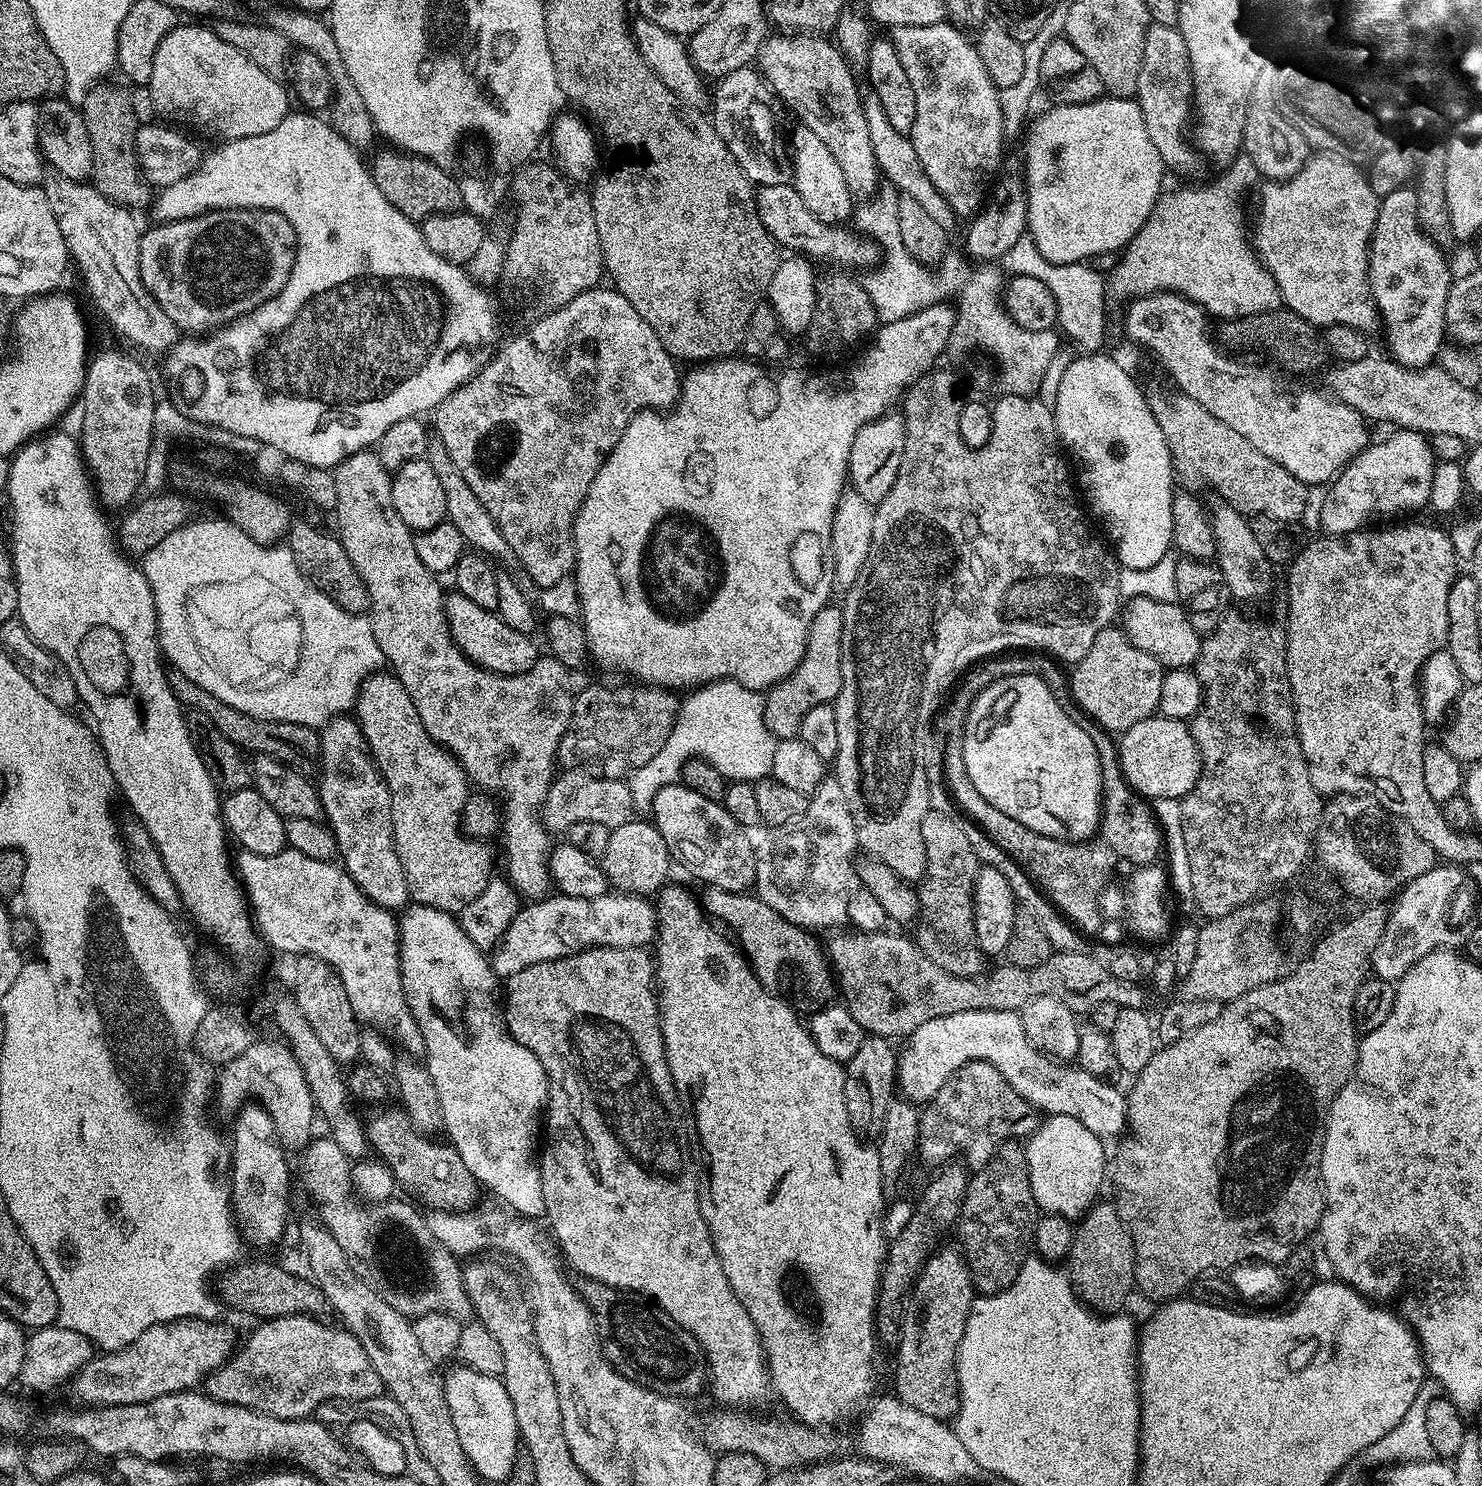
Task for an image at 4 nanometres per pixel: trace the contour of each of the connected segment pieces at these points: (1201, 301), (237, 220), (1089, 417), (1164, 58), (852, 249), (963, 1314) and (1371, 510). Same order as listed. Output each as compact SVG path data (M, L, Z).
M1240 154L1224 171L1224 176L1205 188L1180 188L1177 192L1165 191L1161 195L1138 234L1134 234L1132 241L1119 253L1120 261L1106 272L1107 295L1113 301L1128 302L1152 292L1176 292L1199 304L1212 318L1257 316L1262 312L1275 312L1281 307L1278 286L1256 256L1246 220L1244 224L1244 212L1240 209L1240 195L1247 190L1252 179L1257 179L1257 170L1248 156Z
M222 208L194 218L160 222L155 226L157 228L152 228L149 232L147 229L140 237L140 273L142 274L142 282L146 286L148 293L156 299L158 306L162 306L166 318L170 318L170 322L174 322L181 333L211 334L217 329L223 328L224 325L240 319L241 316L247 316L255 308L262 306L270 298L277 296L282 290L282 286L286 286L286 282L290 278L290 270L294 266L294 258L296 257L296 235L294 234L294 228L290 226L290 222L286 222L286 218L282 218L282 214L277 212L270 212L261 208Z
M1080 354L1077 360L1072 360L1065 366L1064 373L1056 384L1056 404L1051 405L1052 415L1056 418L1056 434L1067 455L1080 463L1079 487L1082 489L1083 499L1086 504L1088 499L1087 507L1090 512L1092 507L1093 512L1091 515L1100 519L1105 532L1103 535L1121 569L1146 570L1154 566L1154 562L1162 562L1162 558L1169 555L1173 547L1172 455L1166 446L1162 426L1158 426L1150 410L1145 389L1140 389L1132 381L1131 374L1114 357L1100 355L1102 354Z
M1149 23L1146 42L1142 46L1142 66L1138 70L1134 99L1142 110L1146 130L1154 142L1154 147L1158 149L1165 169L1169 173L1198 171L1202 156L1190 143L1190 124L1188 128L1188 119L1191 116L1193 119L1194 116L1192 75L1186 54L1186 42L1182 42L1179 28Z
M790 182L771 183L764 184L761 188L759 185L755 189L756 209L758 210L758 218L762 218L762 226L766 226L766 230L781 249L788 248L784 250L792 254L803 254L816 262L829 260L832 266L839 266L844 270L856 270L852 268L866 270L879 265L882 259L882 249L876 241L865 238L861 233L843 224L827 224L814 218L814 214L810 214L810 210L806 210L806 202L802 202L798 190Z
M937 1247L935 1251L929 1255L928 1261L924 1263L922 1270L916 1275L916 1279L913 1280L911 1293L902 1305L902 1319L898 1324L898 1341L900 1340L900 1345L896 1348L895 1395L902 1403L914 1406L918 1410L922 1410L922 1414L930 1414L935 1420L942 1421L947 1421L949 1418L955 1417L956 1408L960 1405L960 1387L958 1386L958 1378L956 1377L956 1348L962 1342L962 1334L966 1330L966 1318L968 1317L968 1311L974 1299L972 1275L968 1269L968 1264L964 1261L963 1255L961 1255L955 1247L952 1248Z
M1408 428L1391 432L1382 442L1369 443L1333 479L1318 516L1323 533L1344 536L1383 521L1380 520L1383 516L1418 510L1428 504L1436 465L1429 439L1423 433Z

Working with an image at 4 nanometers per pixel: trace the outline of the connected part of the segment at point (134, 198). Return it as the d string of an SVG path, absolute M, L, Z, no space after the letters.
M101 82L86 94L82 105L86 130L90 134L90 147L94 150L94 166L90 183L106 199L129 210L147 209L154 199L153 189L140 171L136 156L137 122L132 109L132 98L127 91Z

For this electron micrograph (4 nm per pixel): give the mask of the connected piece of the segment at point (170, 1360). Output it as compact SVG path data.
M175 1321L168 1325L156 1324L150 1330L143 1331L130 1344L118 1352L97 1355L70 1381L72 1396L77 1405L103 1408L110 1405L138 1405L154 1401L158 1397L197 1389L217 1369L231 1359L236 1348L233 1336L217 1323L207 1321Z

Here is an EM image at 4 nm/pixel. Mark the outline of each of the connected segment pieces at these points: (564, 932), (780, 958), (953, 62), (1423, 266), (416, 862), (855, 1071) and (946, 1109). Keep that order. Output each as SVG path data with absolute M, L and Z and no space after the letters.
M609 890L604 895L598 898L570 898L569 896L561 896L559 894L549 894L544 897L543 900L537 900L529 903L527 906L521 907L521 910L517 916L512 919L512 922L506 934L500 939L499 944L496 945L494 951L490 956L490 963L492 971L496 973L497 977L507 978L518 974L522 970L526 970L530 966L535 964L541 964L542 962L554 962L555 960L561 960L567 956L573 956L579 952L585 952L587 948L643 948L647 949L649 945L656 939L656 905L648 896L636 896L632 892L625 892L623 894L617 894L615 891Z
M705 887L703 891L702 907L705 913L707 913L717 925L723 926L731 933L740 951L743 952L744 957L748 959L748 965L756 971L757 978L761 980L764 985L771 985L771 980L779 978L780 967L782 967L783 964L793 964L793 966L800 971L801 978L804 979L805 990L808 991L814 999L820 1000L816 1002L828 1002L837 995L838 985L828 963L825 945L821 943L821 941L819 944L819 942L812 937L815 935L813 935L811 931L797 928L796 925L791 924L786 918L782 918L774 910L770 910L770 906L766 906L766 902L762 902L759 896L755 894L749 894L748 892L727 892L726 890L718 890L717 888L710 887Z
M951 23L893 28L890 39L910 78L910 86L914 86L914 126L910 133L914 154L918 154L926 178L934 182L957 217L971 218L976 215L990 181L1001 167L1006 119L999 105L996 83L990 74L986 74L986 66L982 66L982 58L978 58L975 43L969 37L967 40Z
M1401 186L1382 197L1372 231L1372 242L1368 245L1368 285L1376 308L1380 312L1380 323L1384 340L1388 343L1387 355L1407 368L1426 368L1440 352L1440 343L1446 340L1444 306L1450 275L1445 249L1435 244L1423 230L1416 217L1416 189Z
M391 671L373 672L361 684L354 719L360 723L368 751L388 786L394 842L406 874L409 897L416 904L458 914L494 878L489 845L465 836L460 827L460 815L470 795L468 775L448 749L435 744L426 734L410 694Z
M865 1035L864 1041L846 1065L844 1078L844 1097L846 1114L857 1133L879 1133L886 1118L887 1103L894 1097L896 1084L897 1049L892 1049L893 1041L887 1036Z
M971 1060L950 1074L950 1078L936 1091L936 1097L923 1105L920 1115L920 1137L918 1156L931 1166L947 1164L953 1159L955 1152L965 1156L969 1169L984 1168L992 1161L1000 1145L1015 1141L1016 1136L1028 1138L1037 1129L1038 1113L1032 1105L1006 1082L1006 1078L990 1062Z

